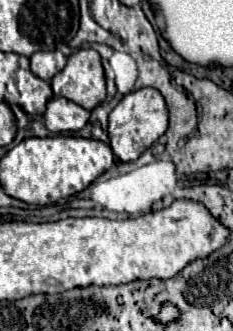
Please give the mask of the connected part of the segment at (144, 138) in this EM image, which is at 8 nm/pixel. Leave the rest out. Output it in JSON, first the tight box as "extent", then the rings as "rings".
{"extent":[109,88,167,162],"rings":[[[141,88],[123,96],[109,114],[109,144],[121,162],[137,160],[167,130],[167,106],[159,90]]]}

